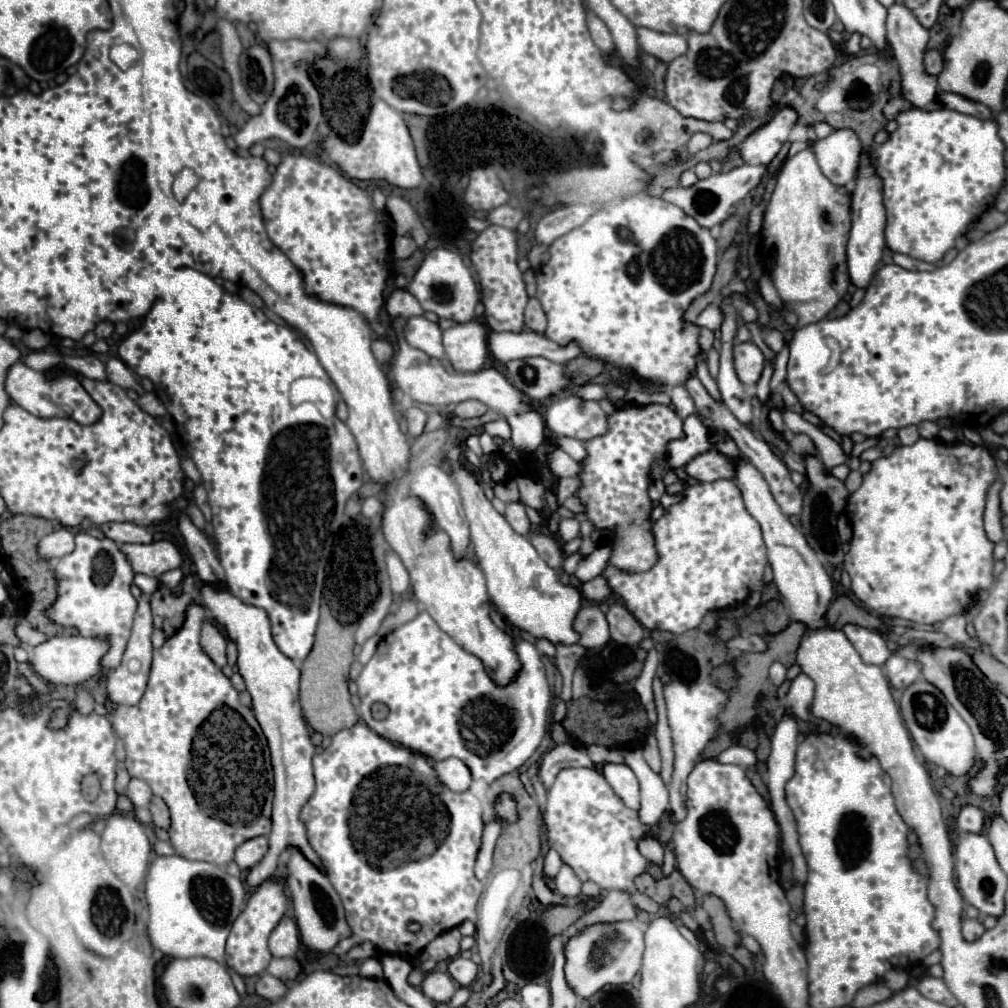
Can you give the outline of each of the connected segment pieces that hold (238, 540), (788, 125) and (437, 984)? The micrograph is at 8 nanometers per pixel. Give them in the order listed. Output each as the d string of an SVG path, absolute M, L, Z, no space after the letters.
M179 268L165 292L155 300L153 308L149 310L149 314L145 316L145 322L139 330L135 330L133 334L129 334L121 346L119 346L119 356L123 358L123 362L137 372L139 376L149 378L155 384L155 392L159 396L159 400L163 402L163 406L167 408L167 412L173 416L175 424L177 424L177 432L185 444L185 450L189 452L191 460L195 462L197 470L201 472L203 478L203 486L207 490L209 496L209 506L213 512L213 528L215 528L215 544L217 544L217 556L219 562L225 570L225 582L227 588L241 598L247 604L265 608L269 612L271 618L271 630L273 630L273 640L279 646L279 650L289 656L295 662L305 660L305 656L311 652L313 646L313 636L315 636L315 628L317 628L317 620L319 620L319 602L321 602L321 590L323 590L323 580L325 580L325 564L327 558L331 554L333 542L325 542L323 538L333 536L341 524L343 524L343 508L345 502L349 500L351 494L355 494L363 480L365 480L365 472L363 472L363 464L361 464L361 456L357 452L357 442L351 434L351 430L337 418L337 422L325 422L321 418L317 418L317 424L301 424L299 418L291 418L293 412L293 404L289 402L289 386L291 382L295 382L297 378L303 376L315 376L321 380L329 382L327 372L323 370L323 366L319 364L317 356L305 348L303 340L297 336L297 332L289 326L279 326L275 322L271 322L259 308L249 306L245 300L241 300L235 294L229 294L227 290L223 290L221 286L217 286L213 282L213 278L209 278L203 272L197 272L193 268Z
M783 106L773 112L771 120L755 128L739 146L739 154L745 164L769 164L781 150L789 132L797 124L797 112L791 106Z
M429 972L421 984L421 990L429 1000L433 1000L435 1004L441 1004L441 1002L449 1002L457 988L449 974Z

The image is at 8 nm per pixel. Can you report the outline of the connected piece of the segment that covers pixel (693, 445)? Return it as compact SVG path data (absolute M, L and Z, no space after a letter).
M691 414L685 420L685 438L673 440L669 444L669 466L671 468L683 468L687 466L695 456L709 452L713 444L709 444L709 428L701 424L701 420Z

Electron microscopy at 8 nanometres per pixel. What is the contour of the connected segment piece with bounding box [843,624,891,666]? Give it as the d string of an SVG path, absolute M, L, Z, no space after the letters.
M847 624L843 628L843 632L849 638L849 642L855 646L855 650L859 652L859 656L863 658L865 664L883 666L885 660L889 660L891 650L887 648L887 642L881 632L865 630L865 628L853 626L853 624Z

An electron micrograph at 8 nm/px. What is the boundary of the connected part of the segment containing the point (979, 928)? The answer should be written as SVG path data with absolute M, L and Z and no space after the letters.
M963 920L963 938L965 940L977 940L983 932L985 932L985 928L979 920Z

